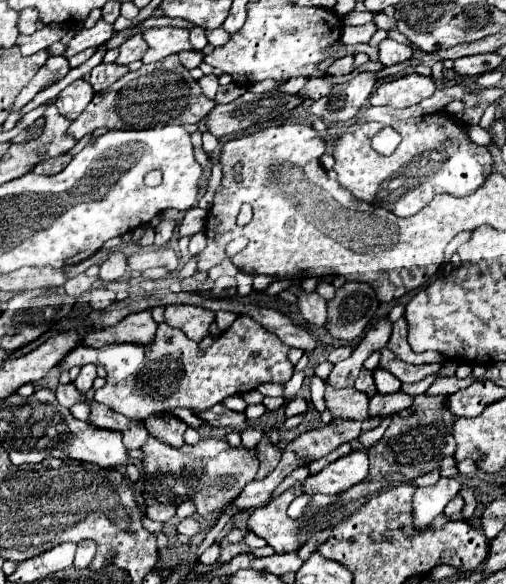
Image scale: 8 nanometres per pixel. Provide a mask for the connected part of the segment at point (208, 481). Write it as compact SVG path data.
M150 436L142 450L146 456L142 460L144 468L138 486L144 494L150 494L160 502L172 502L172 496L188 496L196 502L198 516L226 508L258 472L258 460L250 450L244 446L232 448L228 442L214 438L200 440L196 446L184 444L182 448L172 448Z

